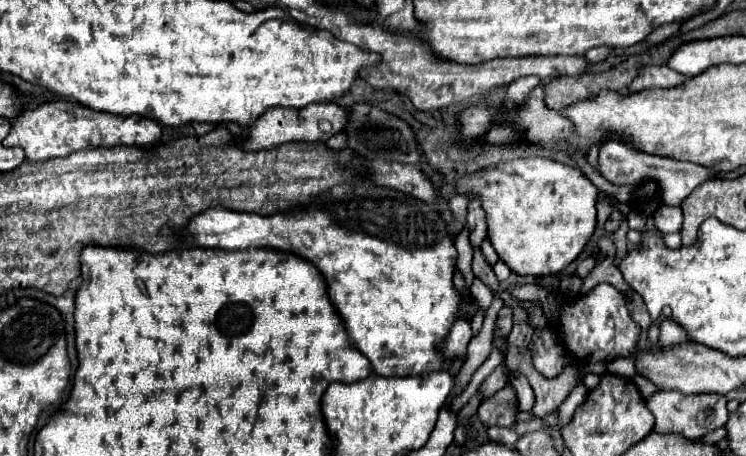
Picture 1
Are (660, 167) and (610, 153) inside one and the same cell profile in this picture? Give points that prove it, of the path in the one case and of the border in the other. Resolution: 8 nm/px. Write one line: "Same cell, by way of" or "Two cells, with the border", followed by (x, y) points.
Same cell, by way of (636, 160)

